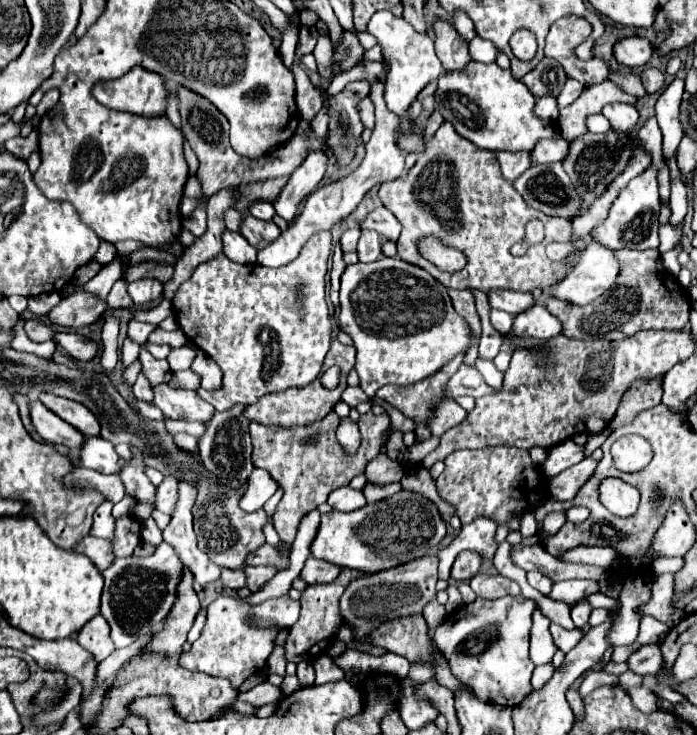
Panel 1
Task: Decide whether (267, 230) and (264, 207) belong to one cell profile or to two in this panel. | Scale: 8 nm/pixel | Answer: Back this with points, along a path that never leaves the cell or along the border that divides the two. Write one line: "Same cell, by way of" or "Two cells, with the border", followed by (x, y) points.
Two cells, with the border (247, 214), (253, 215), (253, 217), (256, 217), (257, 219), (263, 219), (263, 221), (272, 221)

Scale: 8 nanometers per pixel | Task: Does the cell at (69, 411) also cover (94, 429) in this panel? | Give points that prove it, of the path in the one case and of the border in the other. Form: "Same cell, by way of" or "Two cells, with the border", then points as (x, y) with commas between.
Same cell, by way of (73, 419)

